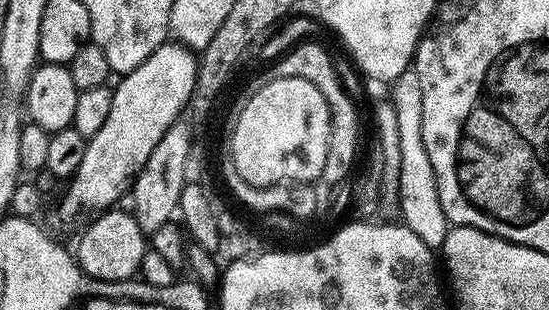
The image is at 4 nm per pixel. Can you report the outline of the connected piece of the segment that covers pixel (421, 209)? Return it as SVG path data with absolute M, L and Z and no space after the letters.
M409 71L398 75L395 81L391 82L390 89L390 104L398 119L398 143L402 151L398 208L404 212L403 224L407 225L410 231L414 231L414 235L418 235L418 239L422 239L426 247L436 251L444 244L446 222L436 190L436 176L426 155L426 143L422 143L422 87L418 84L415 71Z

